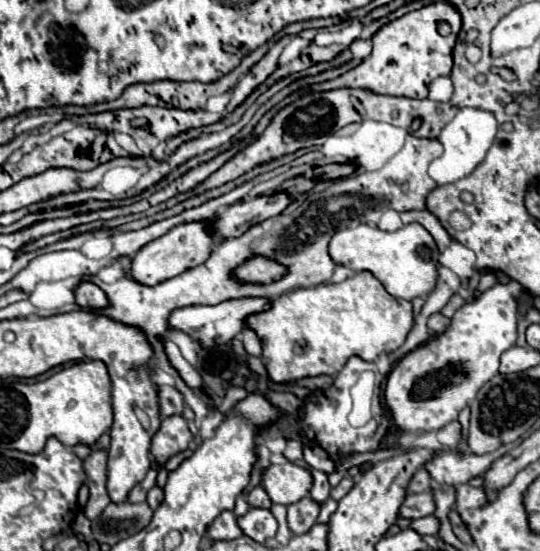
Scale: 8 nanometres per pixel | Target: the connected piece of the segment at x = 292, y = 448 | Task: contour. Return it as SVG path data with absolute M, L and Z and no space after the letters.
M288 440L288 446L284 450L284 458L290 462L300 462L302 460L302 443L296 440Z

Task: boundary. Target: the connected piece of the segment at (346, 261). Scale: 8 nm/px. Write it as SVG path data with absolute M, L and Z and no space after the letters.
M368 224L344 228L330 240L330 258L354 272L370 272L382 282L388 294L402 300L430 294L436 286L438 248L434 238L420 224L408 224L396 232L382 232Z

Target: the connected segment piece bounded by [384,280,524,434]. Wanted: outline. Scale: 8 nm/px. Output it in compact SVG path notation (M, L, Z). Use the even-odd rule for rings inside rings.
M516 280L494 284L474 302L458 308L446 332L408 352L392 368L384 398L398 428L416 434L436 432L458 418L458 412L476 396L482 384L498 372L500 354L514 346L518 298L522 294L524 288ZM446 366L450 372L446 372Z

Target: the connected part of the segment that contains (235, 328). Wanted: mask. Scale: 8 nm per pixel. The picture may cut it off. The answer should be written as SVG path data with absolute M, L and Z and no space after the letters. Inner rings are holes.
M262 296L234 298L234 300L214 304L214 306L188 306L186 310L174 310L174 318L170 318L170 324L174 326L174 330L198 336L202 340L204 348L216 348L218 344L228 344L232 338L236 338L246 328L248 316L266 312L270 308L272 308L270 298L262 298Z

